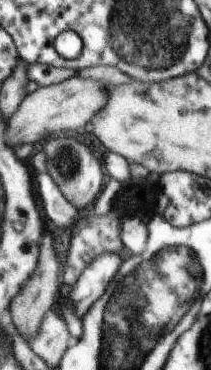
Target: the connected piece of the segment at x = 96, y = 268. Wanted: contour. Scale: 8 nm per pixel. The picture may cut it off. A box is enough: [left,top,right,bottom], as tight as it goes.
[66,252,123,319]

